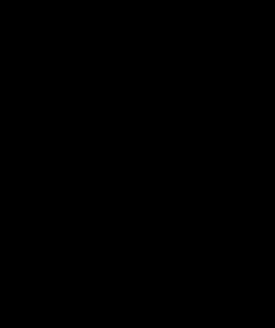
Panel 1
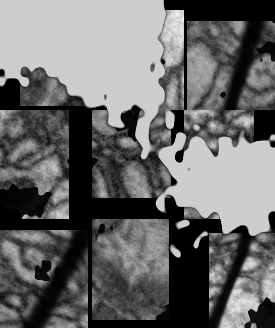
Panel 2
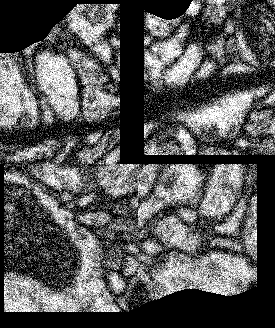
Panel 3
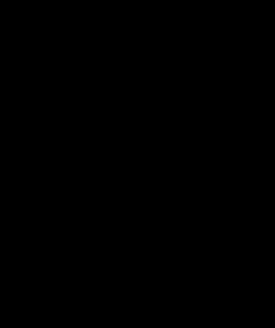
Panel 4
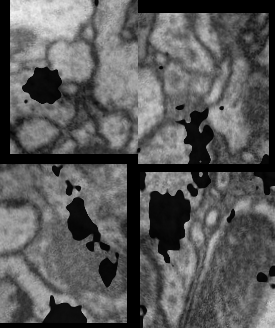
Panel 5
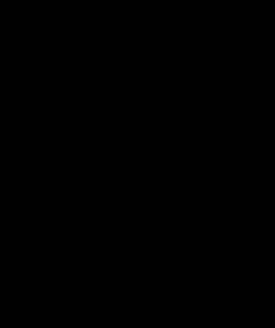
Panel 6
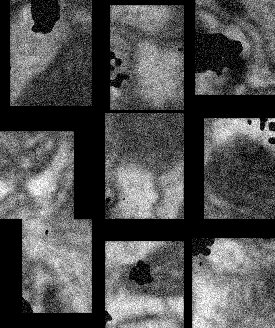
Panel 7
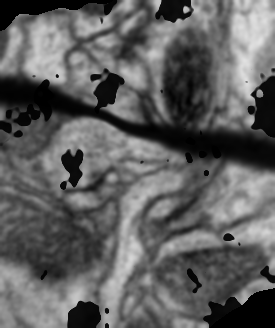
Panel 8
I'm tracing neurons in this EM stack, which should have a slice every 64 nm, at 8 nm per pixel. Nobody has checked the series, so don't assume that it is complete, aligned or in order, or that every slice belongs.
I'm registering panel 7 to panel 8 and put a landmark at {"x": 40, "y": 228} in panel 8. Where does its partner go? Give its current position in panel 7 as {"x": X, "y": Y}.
{"x": 265, "y": 196}

